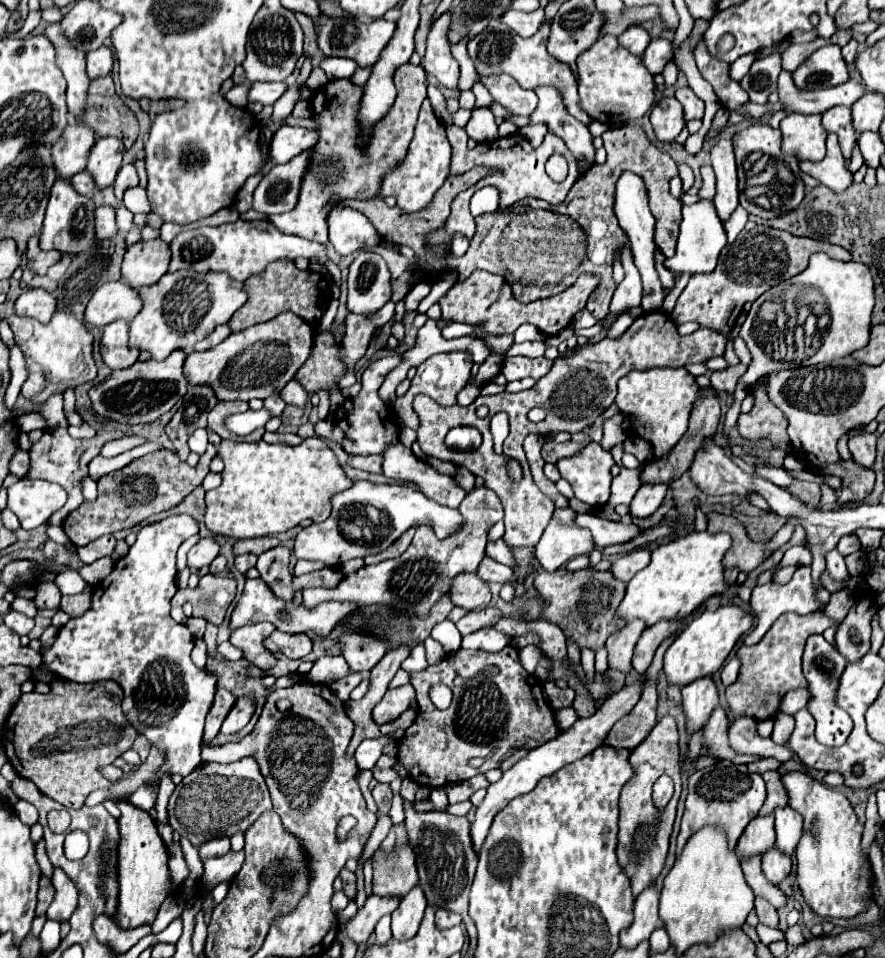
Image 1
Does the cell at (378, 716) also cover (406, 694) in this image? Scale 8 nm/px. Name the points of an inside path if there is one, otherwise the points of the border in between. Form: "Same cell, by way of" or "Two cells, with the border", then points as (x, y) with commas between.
Same cell, by way of (392, 708)

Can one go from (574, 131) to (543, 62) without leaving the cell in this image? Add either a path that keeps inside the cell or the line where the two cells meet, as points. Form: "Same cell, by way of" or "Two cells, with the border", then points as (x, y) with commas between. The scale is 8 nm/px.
Two cells, with the border (535, 91), (539, 86), (550, 86), (560, 91), (568, 113), (582, 122), (582, 124), (588, 126)

